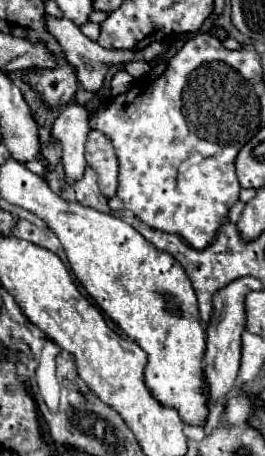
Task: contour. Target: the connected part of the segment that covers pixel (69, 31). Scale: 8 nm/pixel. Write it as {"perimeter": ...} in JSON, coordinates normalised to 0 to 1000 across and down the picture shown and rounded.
{"perimeter":[[[174,37],[174,59],[181,68],[219,86],[219,94],[234,99],[257,134],[287,147],[287,160],[294,160],[294,178],[302,186],[325,195],[325,200],[370,200],[392,182],[392,169],[400,160],[415,156],[415,147],[445,143],[445,138],[491,138],[491,134],[513,134],[513,129],[536,129],[536,134],[574,134],[574,129],[596,129],[619,121],[619,99],[604,94],[574,94],[566,103],[551,103],[543,112],[468,112],[468,107],[400,107],[400,103],[377,103],[362,90],[332,86],[272,46],[249,46],[249,42],[211,42],[211,37]]]}

